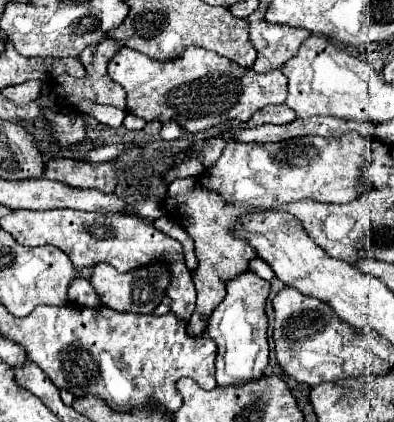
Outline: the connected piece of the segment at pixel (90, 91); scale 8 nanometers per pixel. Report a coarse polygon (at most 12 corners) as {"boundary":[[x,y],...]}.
{"boundary":[[112,38],[86,48],[84,78],[54,80],[56,94],[125,110],[126,92],[108,76],[120,50]]}

